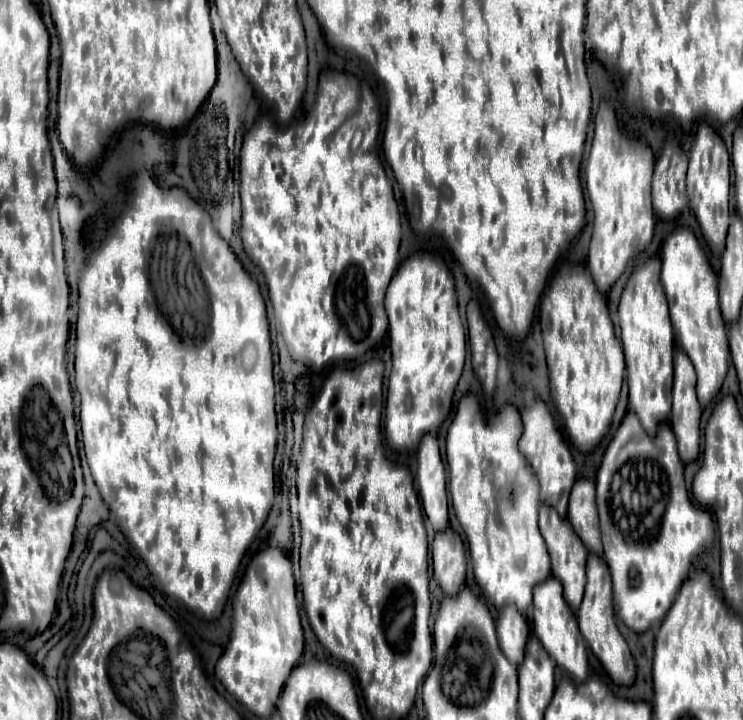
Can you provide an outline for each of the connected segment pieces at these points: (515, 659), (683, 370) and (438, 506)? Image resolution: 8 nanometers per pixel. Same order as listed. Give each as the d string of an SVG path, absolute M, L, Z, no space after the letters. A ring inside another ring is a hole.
M505 606L501 610L499 620L497 620L497 638L509 662L513 666L519 666L523 662L525 646L529 640L529 626L515 606Z
M675 350L675 384L673 384L673 410L671 410L671 430L677 436L679 456L683 464L695 462L699 456L699 418L701 406L695 396L695 374L693 364L687 354Z
M427 434L417 452L417 492L425 516L429 518L435 532L447 528L447 488L445 488L445 466L441 462L441 452L437 438Z

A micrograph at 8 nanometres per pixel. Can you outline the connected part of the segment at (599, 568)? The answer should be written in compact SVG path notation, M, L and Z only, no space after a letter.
M589 554L589 560L587 560L587 586L585 586L585 598L577 610L577 622L579 622L579 630L581 630L583 638L587 640L591 652L597 656L597 660L601 662L603 670L613 680L613 684L627 686L627 688L633 686L635 674L637 674L635 660L631 656L631 650L629 650L625 638L621 636L621 632L617 630L617 624L615 624L609 568L607 568L605 560L595 554Z

